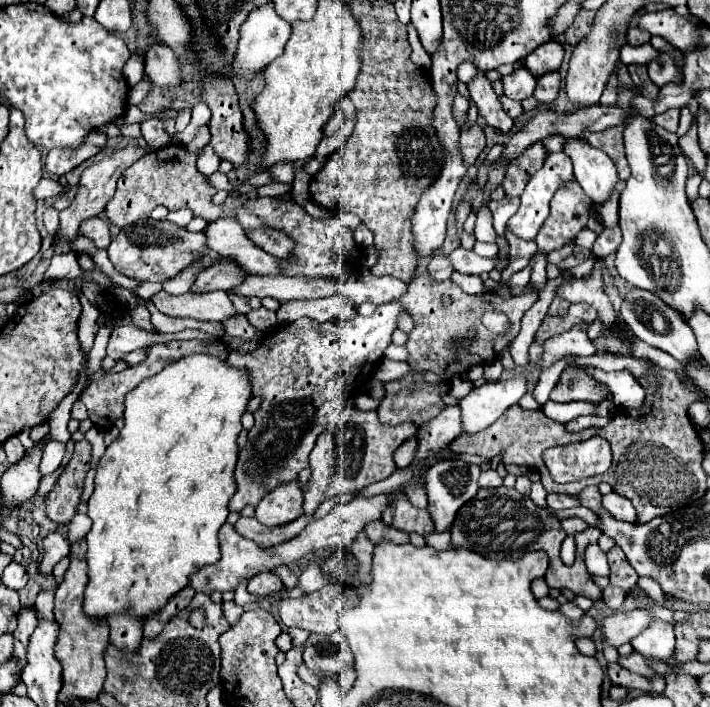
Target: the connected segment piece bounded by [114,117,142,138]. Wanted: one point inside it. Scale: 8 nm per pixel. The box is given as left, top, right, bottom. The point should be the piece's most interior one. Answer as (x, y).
(133, 130)

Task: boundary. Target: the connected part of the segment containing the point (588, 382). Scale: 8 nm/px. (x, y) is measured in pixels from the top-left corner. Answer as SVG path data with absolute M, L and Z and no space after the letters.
M567 366L565 372L561 374L561 380L551 392L551 400L559 404L567 404L575 400L591 400L599 404L607 394L609 388L603 382L583 374L581 366Z

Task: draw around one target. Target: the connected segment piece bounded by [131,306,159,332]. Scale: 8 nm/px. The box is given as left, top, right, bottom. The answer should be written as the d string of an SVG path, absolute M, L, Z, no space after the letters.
M138 306L131 311L131 317L133 324L146 331L156 331L159 332L150 321L150 313L148 309L144 306Z

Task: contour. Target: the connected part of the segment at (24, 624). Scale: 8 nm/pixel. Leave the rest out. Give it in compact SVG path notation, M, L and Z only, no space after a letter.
M27 606L25 610L19 612L19 626L13 632L13 636L15 636L15 658L19 660L19 676L23 672L25 662L27 662L27 642L29 642L29 638L33 634L37 622L39 620L37 620L35 606Z

